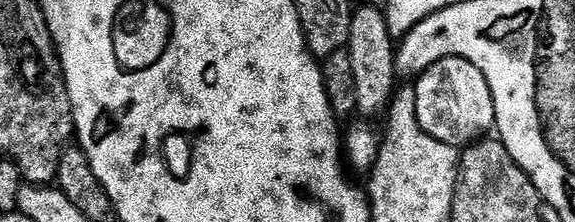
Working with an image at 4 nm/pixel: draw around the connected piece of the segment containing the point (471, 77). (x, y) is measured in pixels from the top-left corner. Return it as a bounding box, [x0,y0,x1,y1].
[416,57,495,147]

